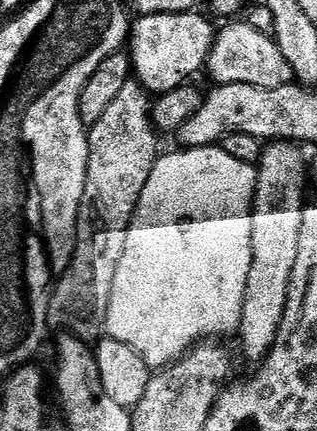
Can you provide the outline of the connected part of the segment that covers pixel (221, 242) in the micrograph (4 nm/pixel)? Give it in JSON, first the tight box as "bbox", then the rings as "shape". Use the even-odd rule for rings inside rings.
{"bbox":[105,144,256,368],"shape":[[[219,144],[213,146],[196,146],[194,148],[179,148],[176,149],[176,151],[176,154],[165,155],[166,153],[164,153],[162,156],[156,157],[153,172],[149,176],[149,180],[141,192],[141,200],[137,204],[135,216],[131,219],[131,227],[125,236],[125,252],[121,256],[121,264],[117,264],[117,276],[113,276],[113,292],[109,300],[109,312],[107,313],[107,324],[105,327],[106,333],[110,335],[110,337],[116,338],[116,340],[121,341],[122,344],[127,344],[130,348],[133,348],[133,351],[139,353],[152,368],[170,366],[172,362],[176,362],[178,358],[183,357],[192,346],[204,340],[214,339],[216,336],[223,336],[219,334],[234,335],[236,331],[238,331],[243,301],[245,300],[245,280],[249,280],[249,268],[253,264],[253,220],[251,219],[251,205],[255,199],[256,167],[249,163],[243,163],[241,160],[237,160],[236,157],[229,155],[227,151],[223,150],[222,145]]]}

